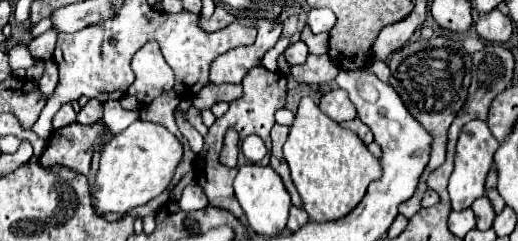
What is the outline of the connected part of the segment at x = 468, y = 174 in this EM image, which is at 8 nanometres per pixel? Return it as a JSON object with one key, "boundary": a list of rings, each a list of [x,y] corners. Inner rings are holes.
{"boundary":[[[471,120],[465,124],[465,128],[459,134],[457,140],[457,154],[455,154],[455,170],[449,178],[449,196],[451,196],[451,208],[453,210],[465,210],[469,208],[477,198],[485,194],[485,178],[493,164],[493,154],[499,148],[499,142],[493,140],[493,134],[489,132],[487,122],[483,120]]]}

